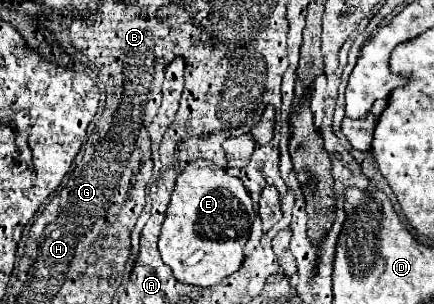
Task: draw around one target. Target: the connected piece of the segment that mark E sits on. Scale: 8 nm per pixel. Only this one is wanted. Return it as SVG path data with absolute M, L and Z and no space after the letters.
M204 159L192 161L176 179L176 187L172 191L166 219L162 223L162 233L158 239L162 261L172 269L174 277L180 283L192 283L198 287L216 285L240 269L244 261L244 245L250 237L254 219L256 219L256 213L254 213L250 195L238 177L228 175L216 163L210 163Z

